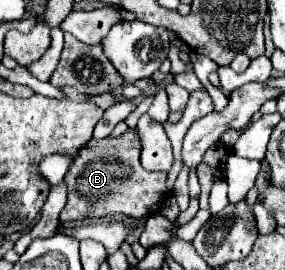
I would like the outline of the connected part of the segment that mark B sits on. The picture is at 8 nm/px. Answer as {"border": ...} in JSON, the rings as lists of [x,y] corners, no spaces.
{"border":[[[132,129],[120,137],[88,141],[80,149],[64,181],[68,183],[68,203],[60,213],[60,221],[104,217],[108,213],[124,213],[132,219],[142,219],[162,207],[162,197],[166,193],[166,173],[150,173],[142,169],[140,141],[138,133]]]}

